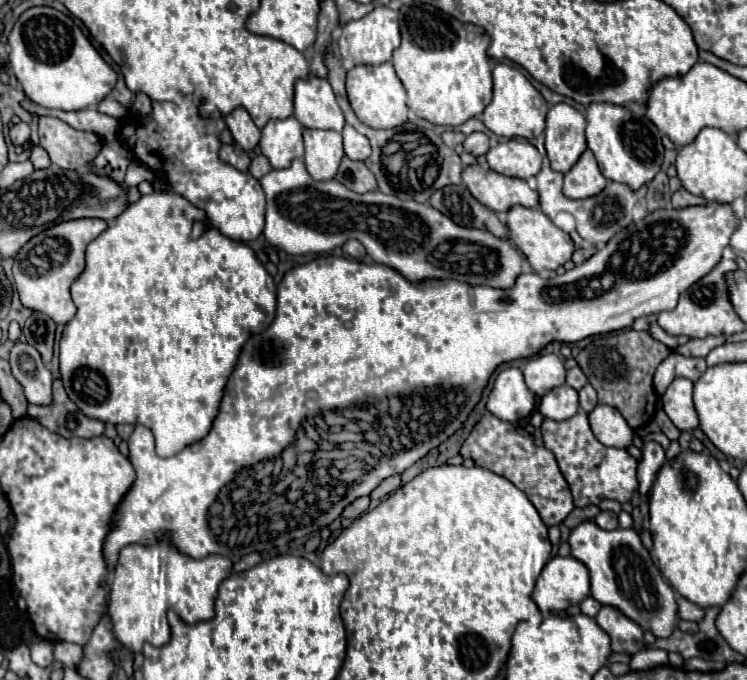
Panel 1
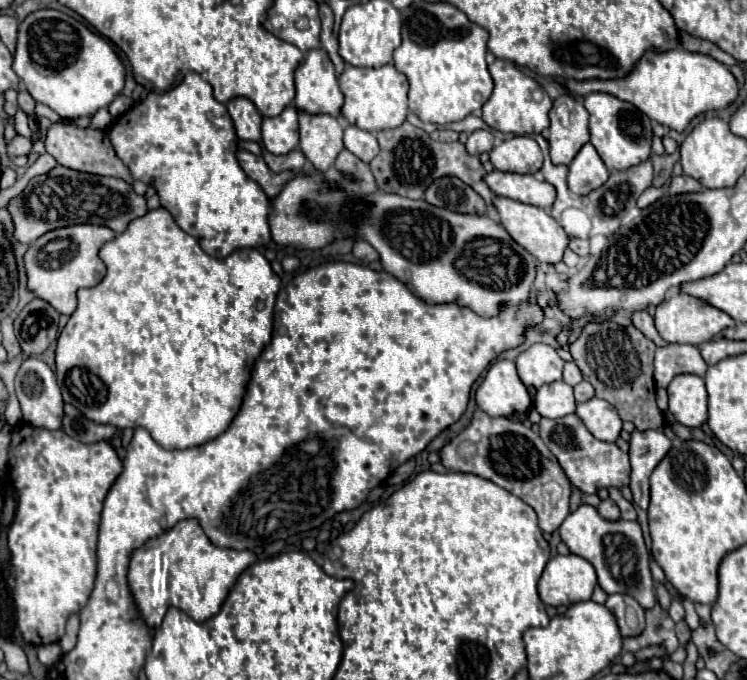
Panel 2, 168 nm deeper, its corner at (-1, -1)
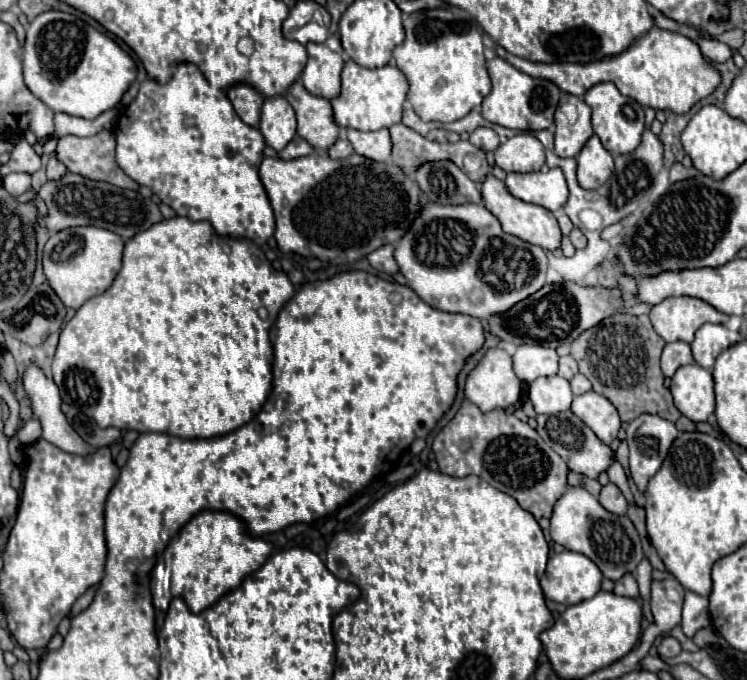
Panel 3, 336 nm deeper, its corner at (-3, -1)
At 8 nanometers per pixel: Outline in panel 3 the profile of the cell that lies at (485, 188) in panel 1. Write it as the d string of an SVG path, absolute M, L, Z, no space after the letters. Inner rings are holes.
M560 167L546 169L546 171L534 171L534 173L508 173L504 183L514 197L540 205L540 207L546 207L548 211L558 211L568 201L568 185L566 185L566 177Z

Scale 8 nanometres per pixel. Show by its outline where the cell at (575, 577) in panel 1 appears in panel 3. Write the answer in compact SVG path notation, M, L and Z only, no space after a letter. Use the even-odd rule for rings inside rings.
M562 551L548 559L540 585L548 599L562 605L576 605L600 591L602 571L586 555Z

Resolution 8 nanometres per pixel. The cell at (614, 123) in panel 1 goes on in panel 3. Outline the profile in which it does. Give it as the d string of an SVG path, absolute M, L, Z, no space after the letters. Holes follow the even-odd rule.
M610 81L590 87L584 95L584 101L592 107L594 133L600 137L602 145L610 153L614 153L614 155L630 153L630 151L634 151L634 147L638 147L638 143L642 139L642 131L644 131L644 107L638 101L622 95L616 89L616 85Z

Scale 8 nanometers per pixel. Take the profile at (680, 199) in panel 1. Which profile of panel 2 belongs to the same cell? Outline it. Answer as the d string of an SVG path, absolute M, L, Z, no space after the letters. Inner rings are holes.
M680 175L680 177L674 177L672 179L672 185L668 189L670 195L680 195L680 193L700 193L702 191L702 185L692 179L692 177L686 177L686 175Z

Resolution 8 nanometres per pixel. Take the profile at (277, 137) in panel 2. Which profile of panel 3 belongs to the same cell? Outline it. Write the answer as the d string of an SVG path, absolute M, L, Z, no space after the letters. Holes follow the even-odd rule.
M282 95L264 101L260 115L260 133L264 135L266 145L274 147L276 151L282 151L296 135L294 109Z

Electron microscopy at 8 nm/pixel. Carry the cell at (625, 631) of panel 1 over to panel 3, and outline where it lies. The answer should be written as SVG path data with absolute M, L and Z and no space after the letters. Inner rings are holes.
M626 573L622 579L616 581L616 587L614 587L614 593L616 595L626 595L626 597L632 597L632 599L638 599L638 583L634 579L632 573Z

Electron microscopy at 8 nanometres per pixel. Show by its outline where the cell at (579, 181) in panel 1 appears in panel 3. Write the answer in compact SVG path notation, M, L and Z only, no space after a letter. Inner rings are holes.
M592 135L582 147L578 159L578 183L584 189L598 189L614 171L614 159L604 149L598 135Z

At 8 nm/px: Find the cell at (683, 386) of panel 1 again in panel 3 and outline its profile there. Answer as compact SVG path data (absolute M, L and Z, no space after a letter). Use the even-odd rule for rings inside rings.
M700 365L680 367L670 383L674 405L682 415L700 423L714 413L714 379L712 371Z

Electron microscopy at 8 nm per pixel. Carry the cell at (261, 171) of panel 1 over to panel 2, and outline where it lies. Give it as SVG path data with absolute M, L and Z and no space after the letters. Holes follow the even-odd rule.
M300 149L292 151L292 155L272 155L272 153L264 153L264 161L266 165L274 171L274 173L282 173L282 171L298 171L302 167L306 167L306 157L302 155Z

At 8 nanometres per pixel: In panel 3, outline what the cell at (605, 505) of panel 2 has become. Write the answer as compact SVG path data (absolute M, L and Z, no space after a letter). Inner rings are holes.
M608 483L608 485L602 487L598 501L600 501L602 507L606 507L610 513L614 513L614 515L626 515L628 501L624 499L622 491L620 491L614 483Z

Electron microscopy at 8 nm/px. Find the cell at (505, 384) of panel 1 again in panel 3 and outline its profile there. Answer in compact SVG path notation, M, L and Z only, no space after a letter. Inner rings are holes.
M488 349L478 365L468 373L464 395L480 411L506 409L520 399L522 383L512 369L512 357L500 349Z

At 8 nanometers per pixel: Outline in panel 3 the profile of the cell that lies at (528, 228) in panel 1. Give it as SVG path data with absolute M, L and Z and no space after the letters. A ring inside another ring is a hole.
M492 173L486 175L484 183L482 183L482 201L484 201L484 207L500 221L502 229L522 241L528 241L528 243L534 243L546 251L554 251L560 247L560 239L562 239L562 233L560 233L560 227L558 227L558 221L556 217L540 207L540 205L534 205L534 203L526 203L526 201L520 201L516 199L508 189L506 185L496 179Z

